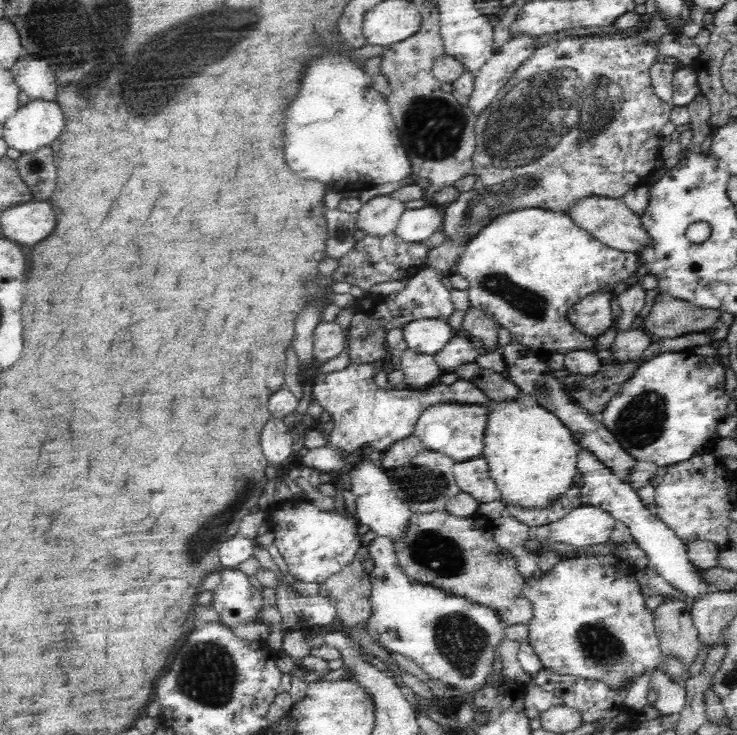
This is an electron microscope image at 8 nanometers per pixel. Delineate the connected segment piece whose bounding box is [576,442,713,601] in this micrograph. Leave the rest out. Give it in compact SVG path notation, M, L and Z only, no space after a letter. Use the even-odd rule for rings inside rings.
M578 445L577 469L580 483L580 504L589 507L604 509L617 521L623 522L631 532L631 538L648 555L649 566L653 567L662 578L673 588L687 595L691 601L698 600L704 594L713 591L713 587L706 585L704 579L698 575L699 568L692 565L688 559L684 543L681 538L667 524L664 524L657 515L652 515L642 503L636 489L612 472L601 460L587 448Z

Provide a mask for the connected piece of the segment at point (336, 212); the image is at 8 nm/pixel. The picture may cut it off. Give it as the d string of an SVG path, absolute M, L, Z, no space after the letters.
M325 208L325 217L328 223L327 256L341 259L350 252L355 243L357 213L349 213L342 209Z

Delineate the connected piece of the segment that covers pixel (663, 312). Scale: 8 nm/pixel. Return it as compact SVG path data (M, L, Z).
M659 293L643 326L657 338L668 339L687 333L706 332L720 318L718 310L696 307Z

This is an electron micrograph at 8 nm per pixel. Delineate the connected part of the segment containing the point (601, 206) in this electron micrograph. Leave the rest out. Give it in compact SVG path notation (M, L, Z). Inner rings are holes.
M584 196L576 200L570 208L568 215L586 232L596 240L603 242L610 248L624 252L638 252L642 246L648 246L648 233L644 230L640 217L631 208L627 207L624 199L608 198L604 196Z

